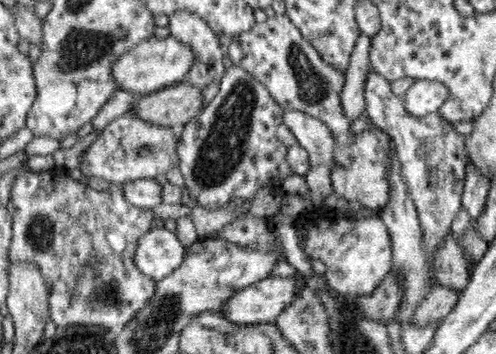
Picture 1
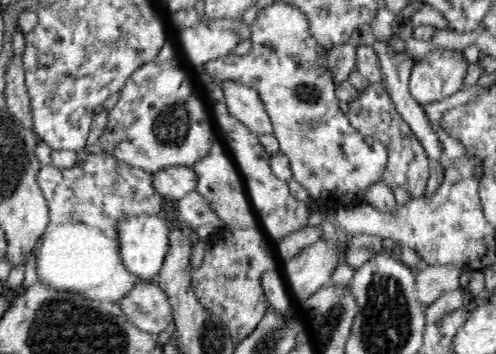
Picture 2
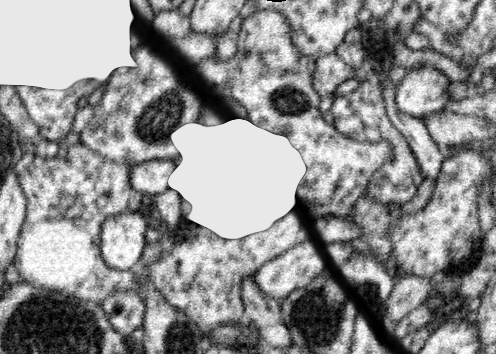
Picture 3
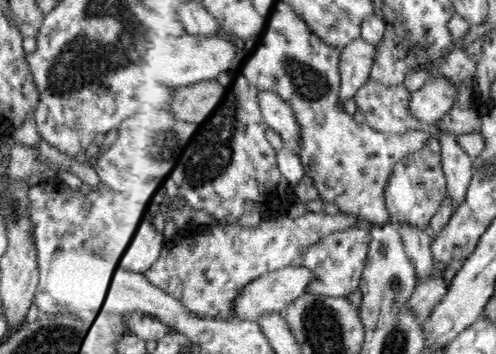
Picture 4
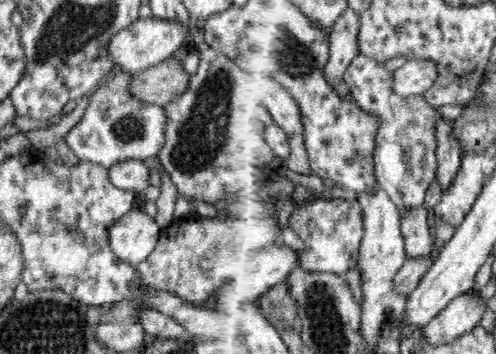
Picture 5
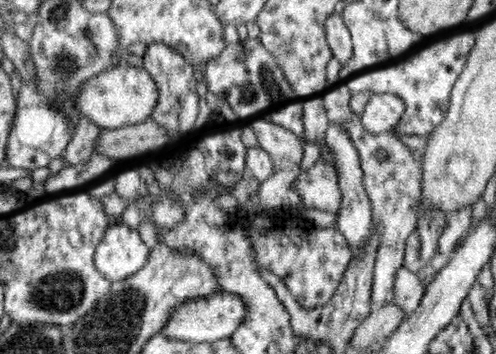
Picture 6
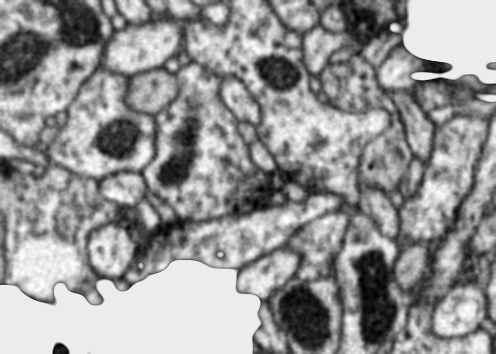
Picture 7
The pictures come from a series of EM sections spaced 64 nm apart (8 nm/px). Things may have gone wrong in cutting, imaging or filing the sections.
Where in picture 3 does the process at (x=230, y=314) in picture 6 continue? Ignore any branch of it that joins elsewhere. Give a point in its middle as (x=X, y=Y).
(x=301, y=266)

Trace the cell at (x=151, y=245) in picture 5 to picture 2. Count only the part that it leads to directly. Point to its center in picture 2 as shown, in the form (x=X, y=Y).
(x=145, y=238)

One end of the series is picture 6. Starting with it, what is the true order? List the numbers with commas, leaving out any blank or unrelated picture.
6, 1, 5, 4, 7, 3, 2

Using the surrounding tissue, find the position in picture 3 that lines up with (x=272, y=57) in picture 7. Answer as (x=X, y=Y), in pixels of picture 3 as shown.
(x=279, y=85)

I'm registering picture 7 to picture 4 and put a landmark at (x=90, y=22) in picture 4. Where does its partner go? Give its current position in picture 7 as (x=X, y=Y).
(x=33, y=10)

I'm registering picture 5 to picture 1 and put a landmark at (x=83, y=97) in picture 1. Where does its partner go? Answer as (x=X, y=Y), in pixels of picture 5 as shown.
(x=71, y=76)

